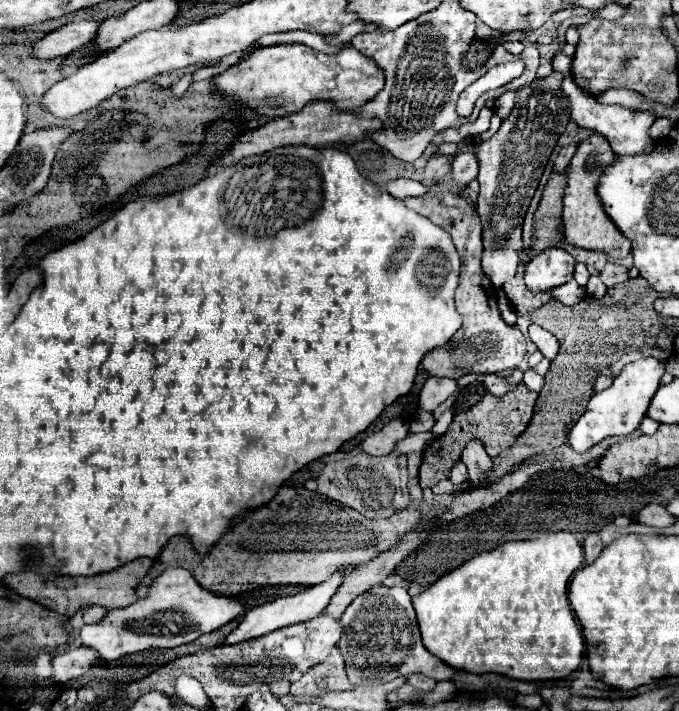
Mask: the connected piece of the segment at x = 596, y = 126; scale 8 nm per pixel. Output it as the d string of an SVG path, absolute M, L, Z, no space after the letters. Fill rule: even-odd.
M569 76L563 80L563 92L571 100L571 106L573 106L571 120L581 128L589 128L589 130L605 136L615 154L633 156L639 152L653 150L653 140L649 138L649 126L653 124L655 116L651 112L637 112L637 110L629 110L629 108L617 106L617 104L599 104L591 96L585 96L585 92L581 92L581 88L577 88L577 84L573 84L573 78L569 78Z

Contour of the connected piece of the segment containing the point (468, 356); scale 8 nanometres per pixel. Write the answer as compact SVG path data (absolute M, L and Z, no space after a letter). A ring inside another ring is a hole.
M457 154L451 162L449 174L440 179L438 185L431 186L421 198L403 200L407 208L431 218L435 224L447 230L453 236L453 242L461 256L461 276L459 288L455 292L455 304L459 314L463 316L463 326L449 344L435 348L421 362L431 376L443 376L453 380L459 380L465 374L497 374L509 368L517 368L527 354L527 344L521 330L517 326L507 326L499 314L495 288L481 270L481 220L475 207L460 195L461 188L477 176L477 170L479 164L473 154ZM434 188L438 189L434 192Z

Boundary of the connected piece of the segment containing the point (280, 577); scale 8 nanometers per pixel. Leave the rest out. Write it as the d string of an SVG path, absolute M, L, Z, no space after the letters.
M409 452L407 456L411 504L409 508L395 512L391 518L367 520L353 508L333 502L323 494L311 492L307 488L295 490L285 486L269 504L261 506L261 510L253 510L241 518L205 558L193 550L189 540L171 538L171 542L165 546L149 570L147 578L137 586L137 596L145 598L155 576L161 576L161 572L167 570L173 562L189 562L189 572L197 578L197 582L205 590L219 594L241 594L261 586L313 586L321 580L327 580L333 572L337 572L337 568L351 572L353 568L367 564L369 560L377 558L377 554L391 550L399 540L403 540L405 534L423 530L425 526L425 518L421 516L421 486L417 482L423 454Z

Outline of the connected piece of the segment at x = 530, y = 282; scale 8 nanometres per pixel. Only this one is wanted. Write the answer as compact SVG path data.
M547 248L535 256L525 270L525 286L533 292L549 292L569 280L573 280L575 258L563 248Z

